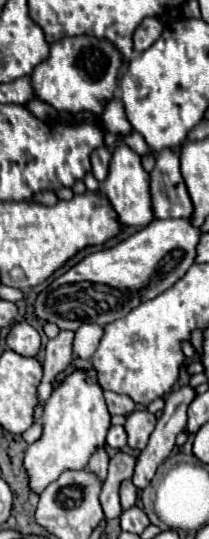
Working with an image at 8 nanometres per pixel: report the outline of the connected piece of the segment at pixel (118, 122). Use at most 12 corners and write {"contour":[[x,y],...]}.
{"contour":[[119,98],[107,102],[101,126],[107,132],[127,134],[131,124]]}

